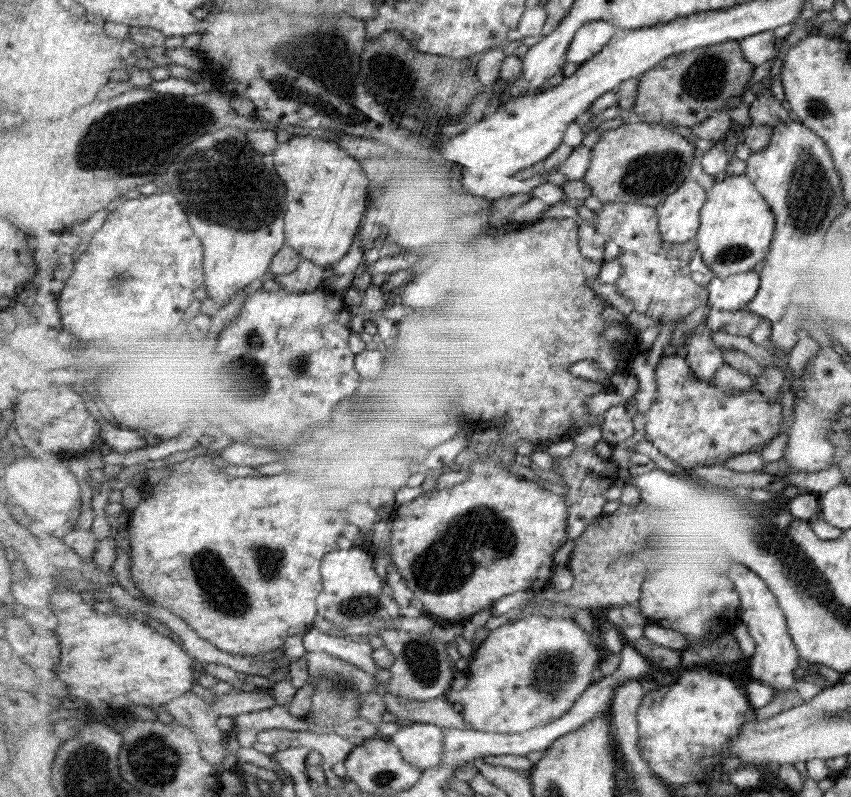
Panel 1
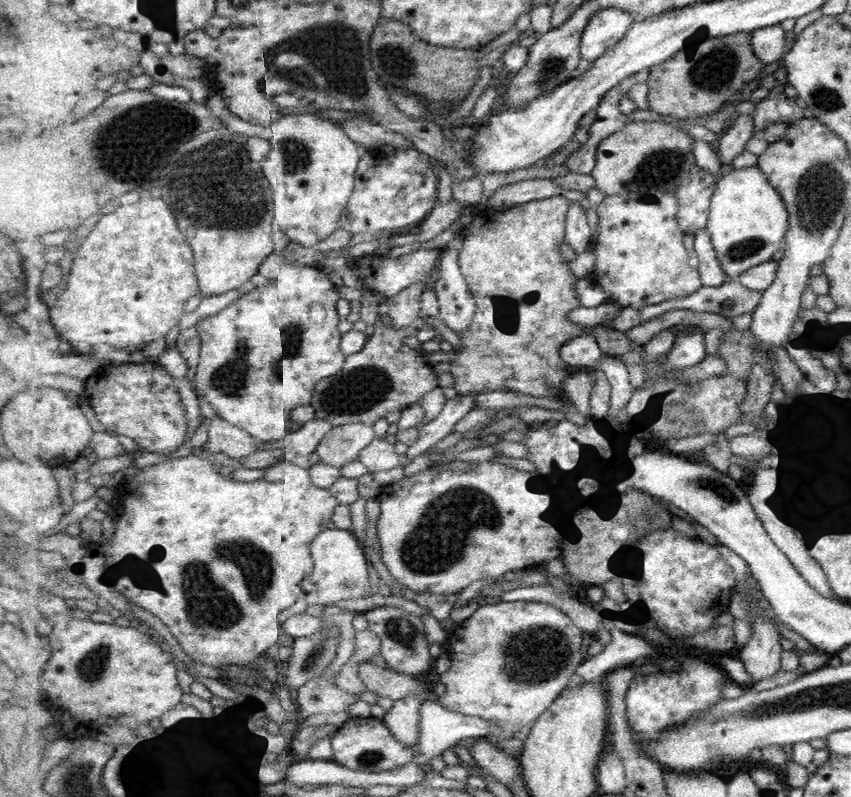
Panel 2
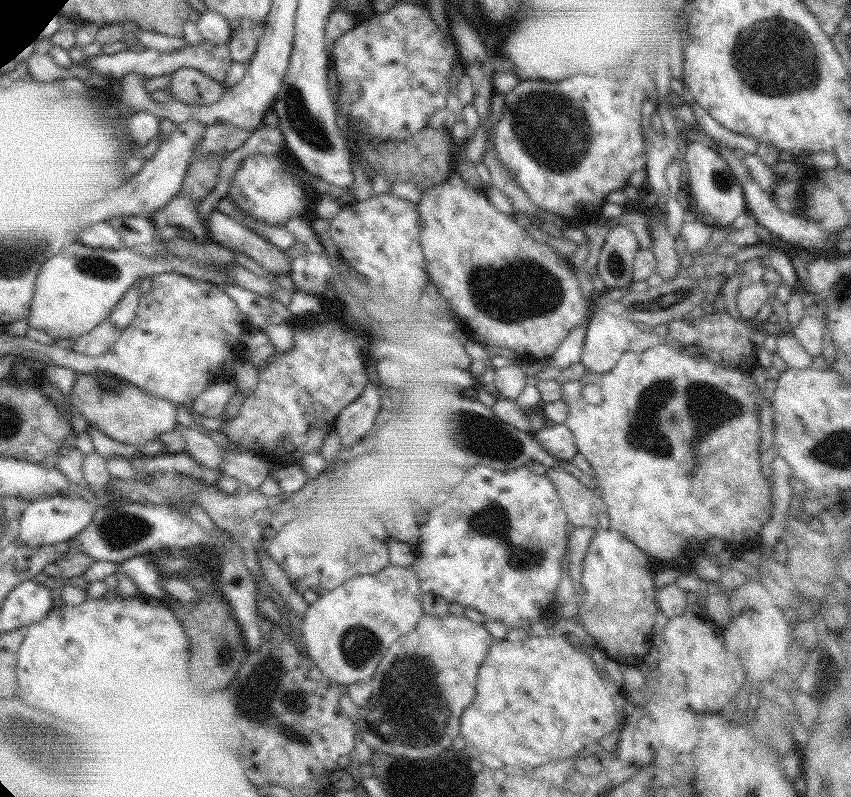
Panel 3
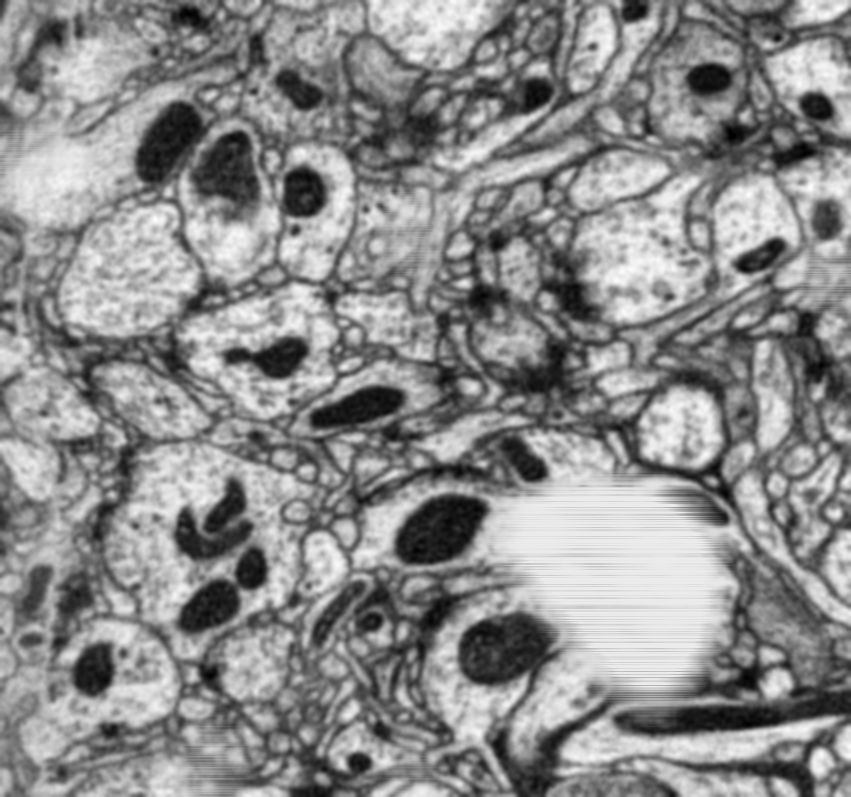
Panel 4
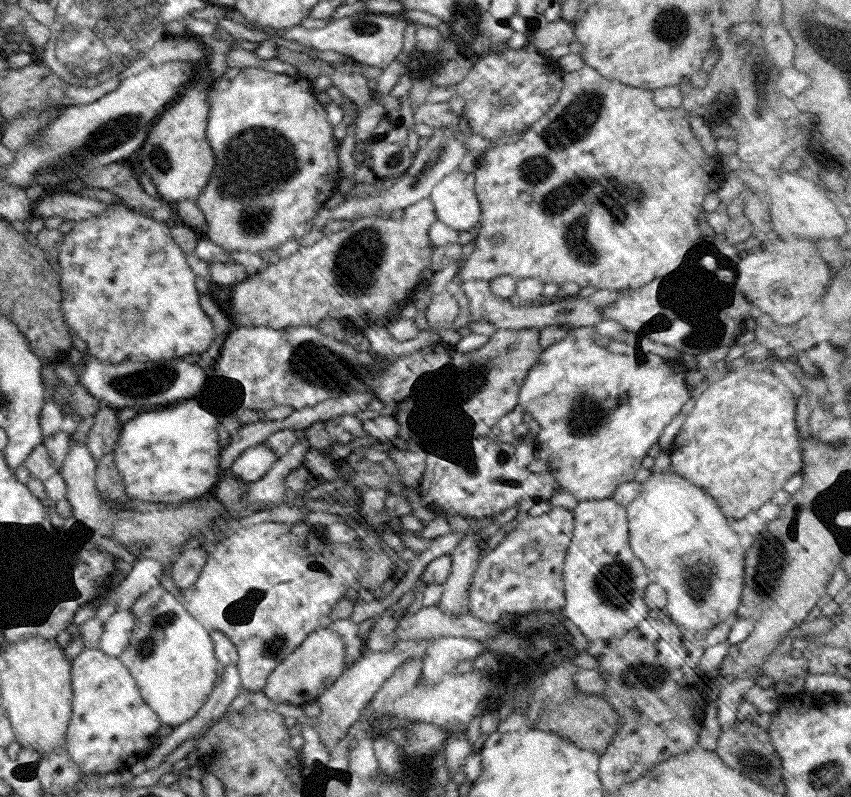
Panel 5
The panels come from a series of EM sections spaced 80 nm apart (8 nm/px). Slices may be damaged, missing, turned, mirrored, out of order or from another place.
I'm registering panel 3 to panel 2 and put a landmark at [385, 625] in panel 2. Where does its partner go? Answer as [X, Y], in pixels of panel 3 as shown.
[618, 269]

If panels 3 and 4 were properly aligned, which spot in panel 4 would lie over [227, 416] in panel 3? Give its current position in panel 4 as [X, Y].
[541, 239]

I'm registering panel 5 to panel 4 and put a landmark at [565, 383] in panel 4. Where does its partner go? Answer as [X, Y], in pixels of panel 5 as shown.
[295, 456]

